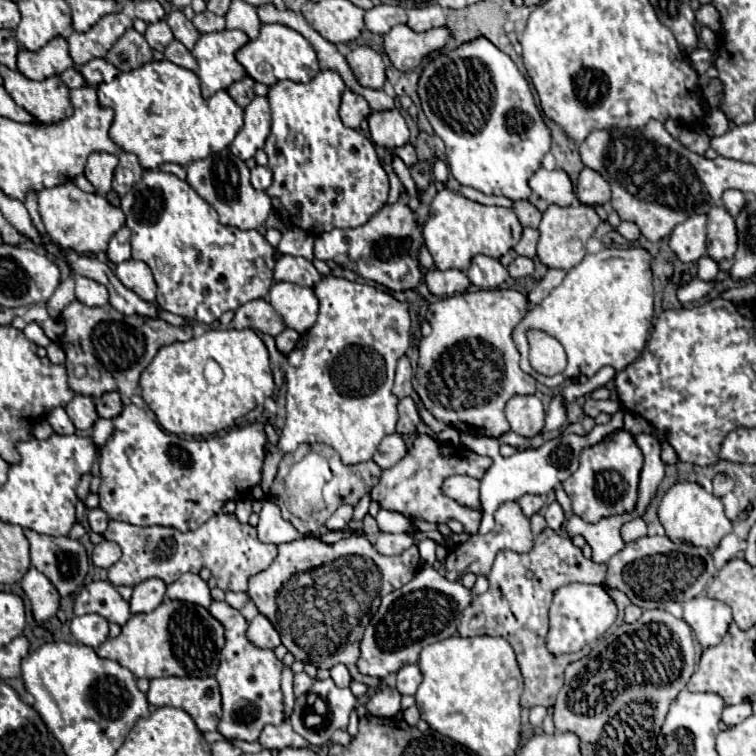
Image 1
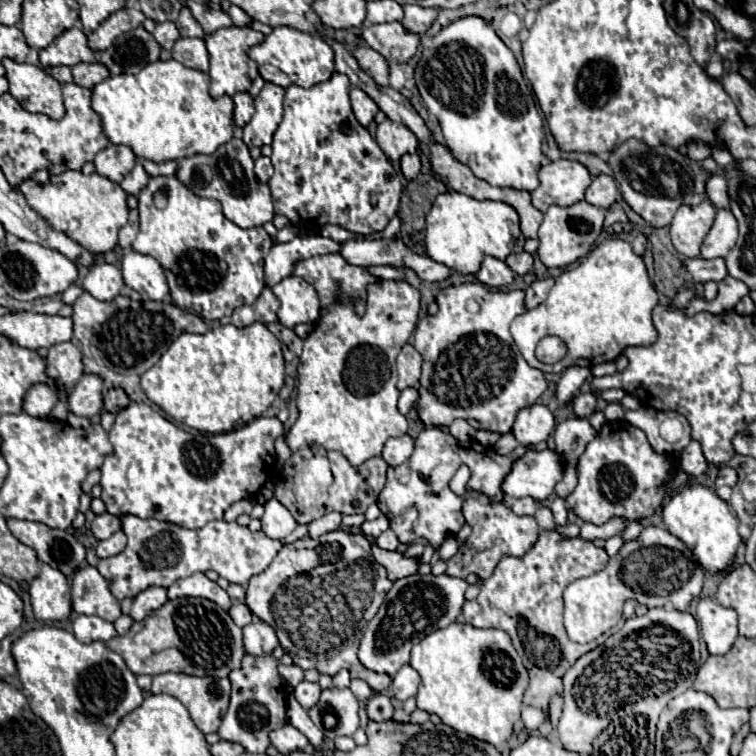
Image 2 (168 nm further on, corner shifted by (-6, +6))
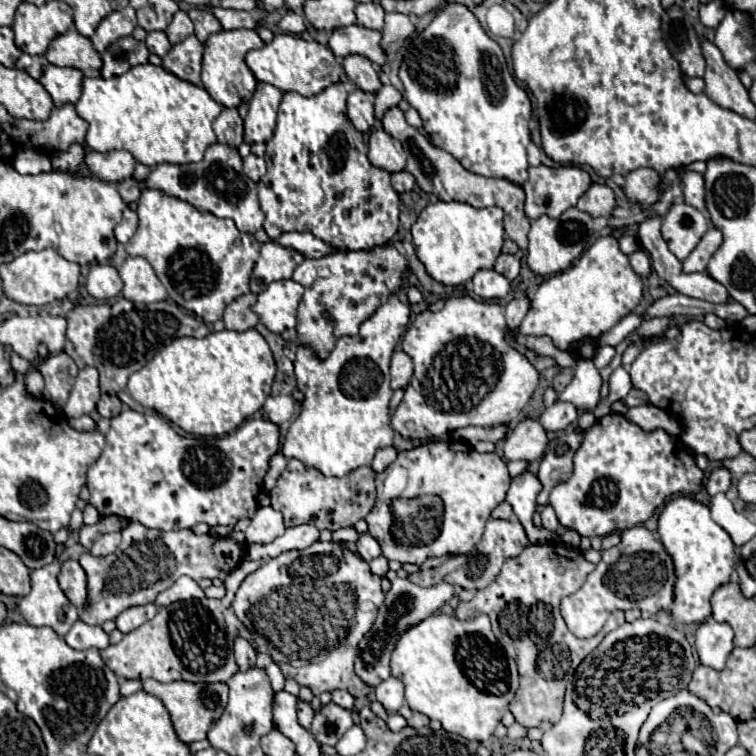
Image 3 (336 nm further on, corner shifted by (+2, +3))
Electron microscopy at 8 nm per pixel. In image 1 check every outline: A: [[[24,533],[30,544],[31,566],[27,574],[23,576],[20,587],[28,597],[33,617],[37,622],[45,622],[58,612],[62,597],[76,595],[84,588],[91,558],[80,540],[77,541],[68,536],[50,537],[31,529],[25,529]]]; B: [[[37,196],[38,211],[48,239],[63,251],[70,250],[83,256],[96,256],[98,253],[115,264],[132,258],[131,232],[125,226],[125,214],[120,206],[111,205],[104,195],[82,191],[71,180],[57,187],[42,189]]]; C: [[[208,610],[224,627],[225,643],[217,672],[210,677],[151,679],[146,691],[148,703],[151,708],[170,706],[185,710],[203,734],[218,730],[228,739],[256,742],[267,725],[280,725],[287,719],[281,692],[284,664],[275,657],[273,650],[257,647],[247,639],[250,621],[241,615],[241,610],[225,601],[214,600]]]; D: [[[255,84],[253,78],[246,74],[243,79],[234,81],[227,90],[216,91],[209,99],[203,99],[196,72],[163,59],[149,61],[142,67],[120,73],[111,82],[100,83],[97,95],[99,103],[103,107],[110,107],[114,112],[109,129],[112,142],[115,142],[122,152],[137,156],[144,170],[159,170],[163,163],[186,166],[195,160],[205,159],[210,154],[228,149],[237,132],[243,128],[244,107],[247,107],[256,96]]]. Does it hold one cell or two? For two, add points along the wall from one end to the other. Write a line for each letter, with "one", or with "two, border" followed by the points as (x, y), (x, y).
A: two, border (31, 566), (34, 566), (50, 582), (61, 597)
B: two, border (124, 226), (108, 241), (104, 255)
C: two, border (214, 675), (221, 695), (221, 716), (218, 720), (217, 729)
D: two, border (226, 90), (234, 100), (243, 108)

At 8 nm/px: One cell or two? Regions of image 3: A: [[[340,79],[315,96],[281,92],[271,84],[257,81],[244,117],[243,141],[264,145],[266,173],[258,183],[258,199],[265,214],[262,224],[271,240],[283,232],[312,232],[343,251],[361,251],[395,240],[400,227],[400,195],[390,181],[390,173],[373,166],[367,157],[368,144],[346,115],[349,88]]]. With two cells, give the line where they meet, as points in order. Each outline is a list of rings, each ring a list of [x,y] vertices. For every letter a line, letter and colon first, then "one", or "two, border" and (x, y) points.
A: two, border (283, 93), (277, 108), (272, 136), (264, 145)

